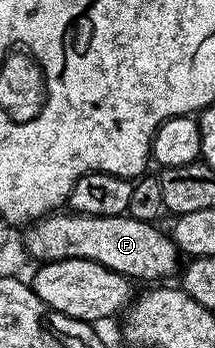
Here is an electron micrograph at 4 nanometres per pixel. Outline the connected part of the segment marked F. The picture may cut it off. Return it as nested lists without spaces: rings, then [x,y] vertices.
[[[58,210],[41,220],[35,220],[33,224],[25,229],[24,239],[26,251],[38,262],[49,262],[51,260],[67,260],[68,258],[84,258],[92,262],[100,262],[100,266],[108,266],[116,270],[121,276],[130,277],[131,281],[150,280],[146,282],[162,282],[165,276],[170,276],[179,271],[180,253],[174,245],[173,239],[166,236],[158,229],[157,223],[149,220],[137,220],[131,216],[82,216],[79,212],[69,210]]]

